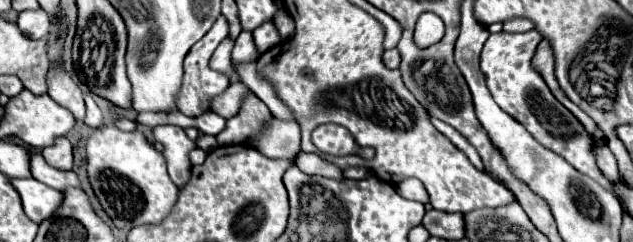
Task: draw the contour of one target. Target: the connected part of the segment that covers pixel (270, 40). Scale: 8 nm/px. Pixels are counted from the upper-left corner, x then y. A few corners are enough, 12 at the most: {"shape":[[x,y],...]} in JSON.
{"shape":[[273,21],[253,31],[255,45],[261,53],[281,41]]}

